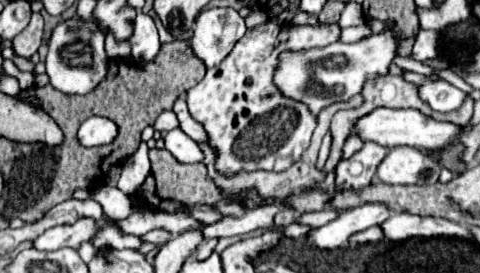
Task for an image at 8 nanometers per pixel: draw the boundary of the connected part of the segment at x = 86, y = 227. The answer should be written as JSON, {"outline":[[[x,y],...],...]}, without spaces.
{"outline":[[[80,218],[74,224],[66,226],[54,226],[40,234],[34,240],[34,248],[38,250],[58,250],[58,248],[74,248],[78,250],[82,242],[92,242],[96,238],[96,232],[100,226],[92,218]]]}

